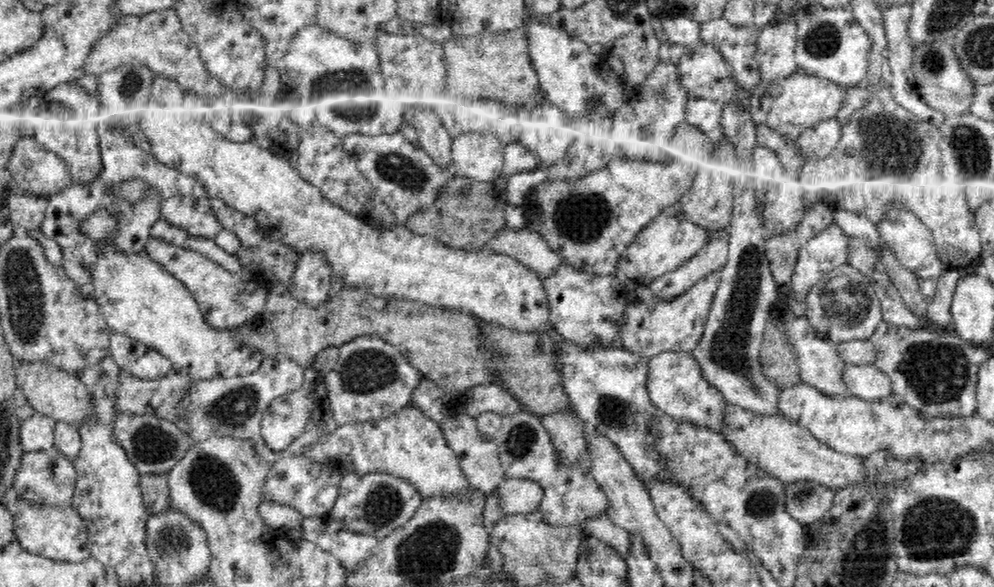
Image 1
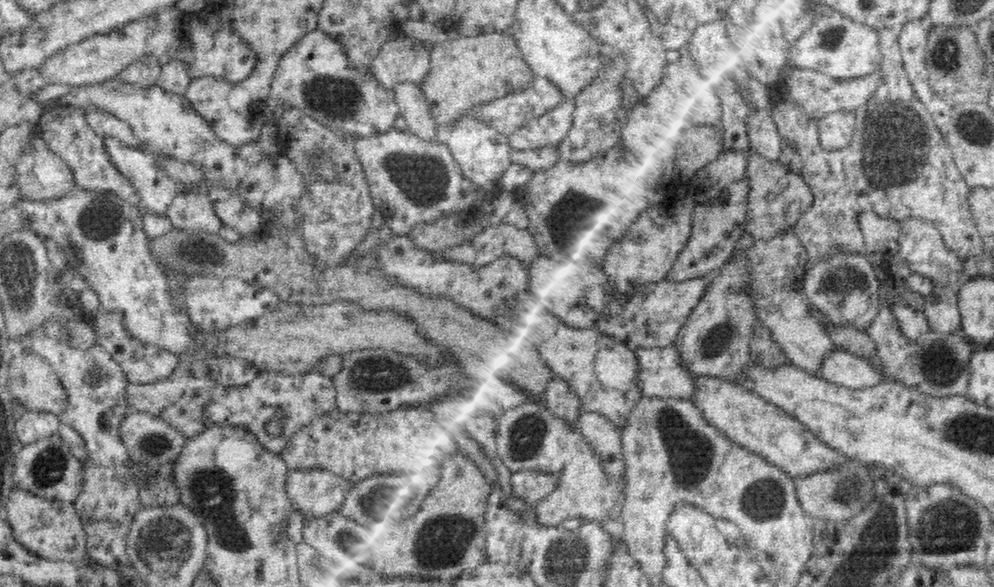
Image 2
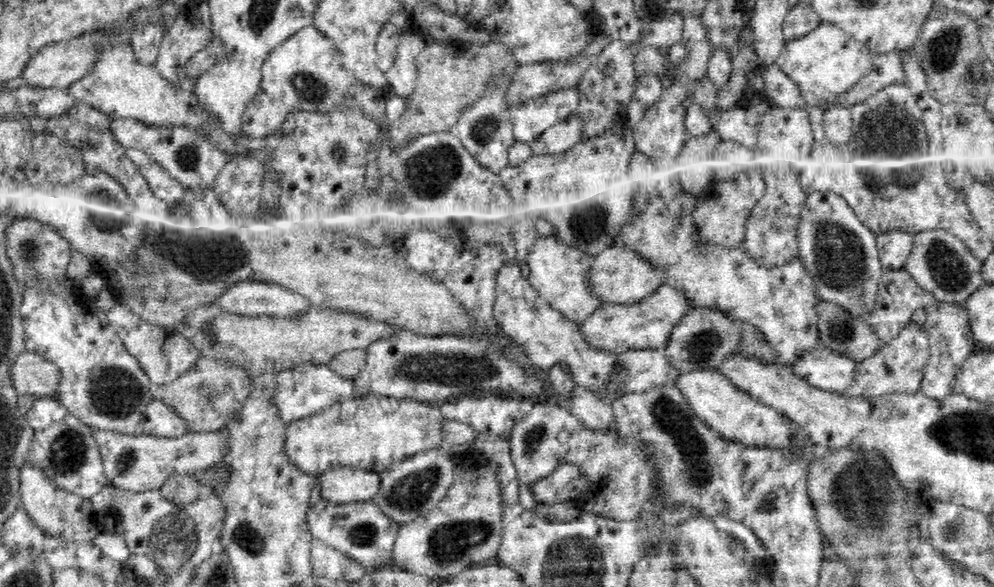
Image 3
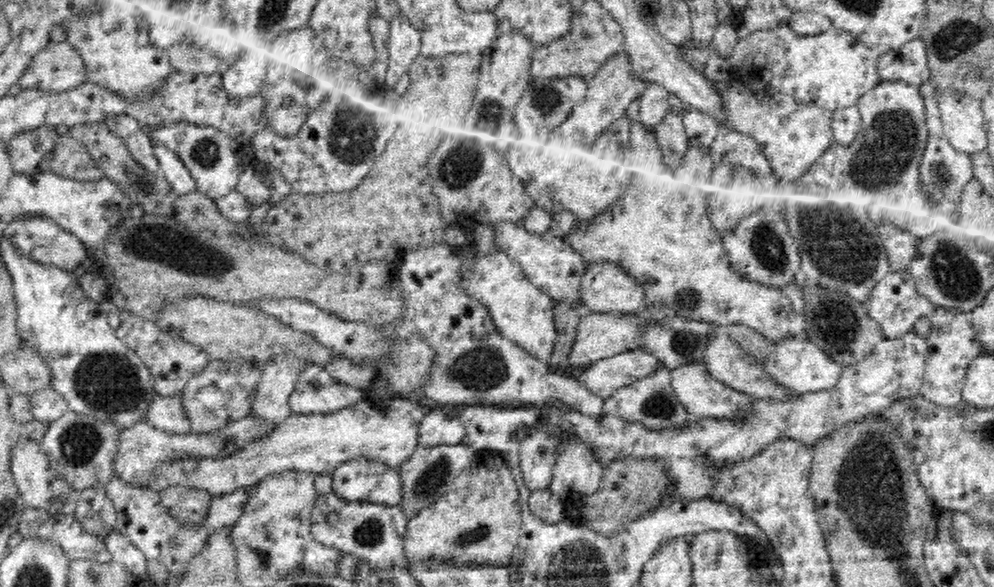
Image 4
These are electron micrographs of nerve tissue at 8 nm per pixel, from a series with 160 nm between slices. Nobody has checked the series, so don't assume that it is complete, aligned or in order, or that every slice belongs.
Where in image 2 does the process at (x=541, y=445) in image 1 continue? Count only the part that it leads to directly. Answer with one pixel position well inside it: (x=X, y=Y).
(x=529, y=440)

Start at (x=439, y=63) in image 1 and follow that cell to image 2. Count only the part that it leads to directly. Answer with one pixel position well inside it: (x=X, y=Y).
(x=404, y=58)

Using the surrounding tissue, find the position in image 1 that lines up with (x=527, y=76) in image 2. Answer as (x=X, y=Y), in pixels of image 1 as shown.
(x=526, y=72)

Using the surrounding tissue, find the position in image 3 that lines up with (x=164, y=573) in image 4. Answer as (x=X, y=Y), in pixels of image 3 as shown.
(x=165, y=571)

